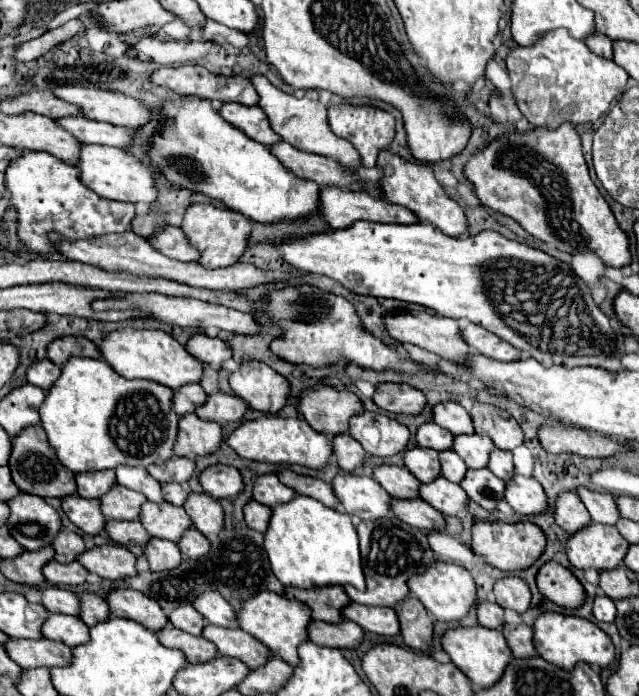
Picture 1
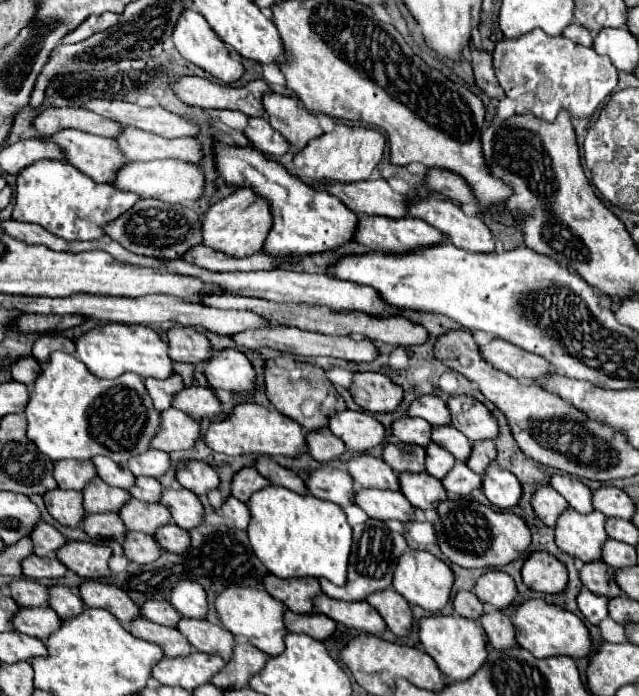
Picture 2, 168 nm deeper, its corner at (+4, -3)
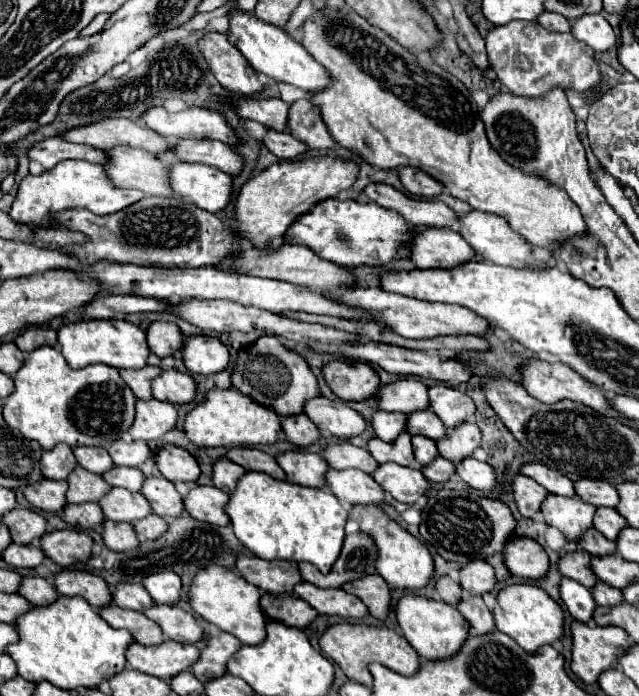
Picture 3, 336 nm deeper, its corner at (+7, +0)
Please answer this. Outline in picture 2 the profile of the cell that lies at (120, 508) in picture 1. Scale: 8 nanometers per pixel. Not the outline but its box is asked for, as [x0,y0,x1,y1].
[84,477,130,513]

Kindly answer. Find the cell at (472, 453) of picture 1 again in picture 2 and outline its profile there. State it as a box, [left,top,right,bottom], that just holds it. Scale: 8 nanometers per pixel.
[432,425,470,461]

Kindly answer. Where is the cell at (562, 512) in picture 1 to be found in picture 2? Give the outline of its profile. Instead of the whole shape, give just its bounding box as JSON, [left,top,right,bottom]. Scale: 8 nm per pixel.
[530,485,568,527]

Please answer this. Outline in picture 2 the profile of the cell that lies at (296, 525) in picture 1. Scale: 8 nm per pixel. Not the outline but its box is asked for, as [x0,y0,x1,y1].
[248,485,352,585]

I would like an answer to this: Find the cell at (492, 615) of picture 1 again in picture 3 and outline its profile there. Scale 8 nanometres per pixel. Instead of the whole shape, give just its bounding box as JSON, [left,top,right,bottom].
[437,576,463,606]

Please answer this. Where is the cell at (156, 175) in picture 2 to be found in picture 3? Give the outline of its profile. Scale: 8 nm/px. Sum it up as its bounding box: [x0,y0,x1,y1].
[169,162,231,212]

